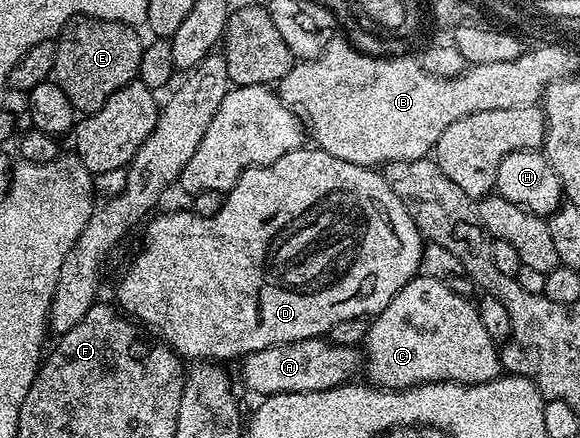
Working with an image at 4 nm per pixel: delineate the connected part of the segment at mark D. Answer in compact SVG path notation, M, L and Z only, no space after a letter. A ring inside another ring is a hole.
M304 145L295 151L285 153L285 157L277 157L277 161L264 167L251 167L245 173L241 173L239 180L226 192L221 209L215 216L199 216L193 210L186 209L153 218L146 220L143 244L140 245L135 260L124 269L123 276L119 279L119 284L115 287L114 302L122 314L144 328L147 326L152 331L152 336L162 340L183 361L239 361L244 355L257 349L326 336L333 329L333 325L337 325L337 321L374 317L385 309L385 305L389 305L391 298L410 279L420 274L419 262L425 246L419 227L407 212L403 199L397 197L397 193L393 193L393 189L378 170L341 161L341 157L333 157L311 145Z

